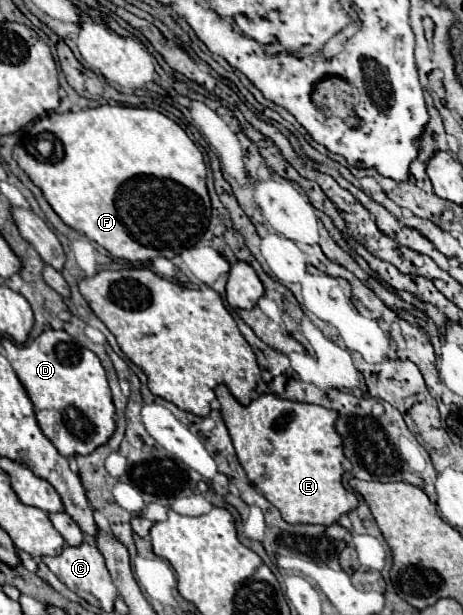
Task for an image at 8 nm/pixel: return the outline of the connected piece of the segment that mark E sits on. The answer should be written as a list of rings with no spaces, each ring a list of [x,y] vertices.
[[[217,385],[215,395],[221,403],[223,421],[233,439],[241,467],[245,469],[255,489],[263,493],[263,497],[281,511],[281,517],[287,523],[333,525],[341,515],[357,507],[359,501],[355,493],[343,487],[343,473],[351,471],[353,465],[343,453],[343,437],[335,429],[335,421],[339,417],[337,411],[321,407],[321,405],[289,401],[271,393],[259,395],[249,405],[241,405],[225,385]]]

